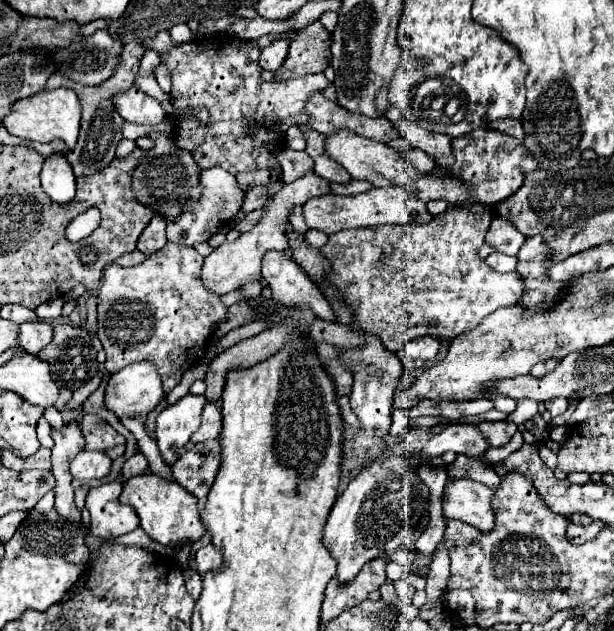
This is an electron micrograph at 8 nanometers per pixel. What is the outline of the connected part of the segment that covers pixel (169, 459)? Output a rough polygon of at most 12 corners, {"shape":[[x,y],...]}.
{"shape":[[184,395],[156,421],[168,465],[200,429],[204,395]]}

